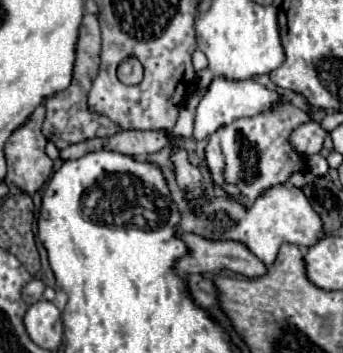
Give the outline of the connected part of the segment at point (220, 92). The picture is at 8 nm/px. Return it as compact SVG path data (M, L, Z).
M215 77L211 81L211 85L207 87L205 95L201 97L197 109L195 109L195 129L193 129L193 137L197 141L203 141L211 133L215 133L219 127L229 125L233 119L251 117L251 115L259 115L259 113L267 111L275 101L279 101L277 93L265 89L255 79L235 81L235 79L227 79L227 77Z

